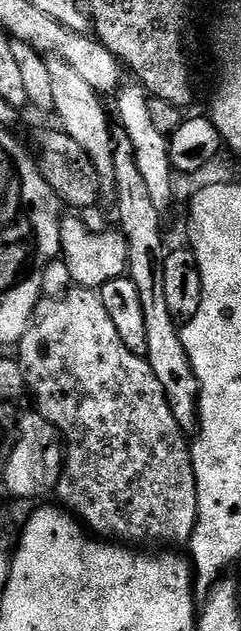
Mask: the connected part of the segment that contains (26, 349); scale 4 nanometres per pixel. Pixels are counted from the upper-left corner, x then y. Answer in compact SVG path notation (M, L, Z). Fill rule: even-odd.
M75 286L61 296L40 299L17 351L26 391L36 396L34 407L55 427L65 449L63 472L53 489L54 495L59 495L58 503L84 529L107 542L124 546L186 545L197 522L197 482L188 437L173 418L149 362L121 342L98 295L90 288Z

